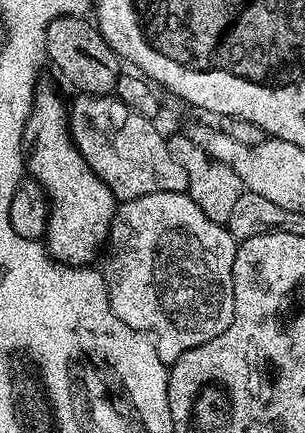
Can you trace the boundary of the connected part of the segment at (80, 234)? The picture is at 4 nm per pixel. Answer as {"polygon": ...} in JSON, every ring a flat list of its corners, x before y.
{"polygon":[[44,86,38,87,33,93,33,105,29,111,29,117,25,123,25,138,24,143,27,145,27,172,32,179,36,180,40,184,41,189,45,192,45,195,49,198,49,221,45,227,45,235,43,237,43,243,50,256,54,260,57,260,60,264,71,264,74,266,89,266,94,263,93,259,102,255,103,249,106,247,109,239,109,231,111,230,111,222,115,218,117,213,117,205,119,203,116,196,111,194,111,190,107,185,103,183,100,178,92,172,87,166,84,158,79,154,79,150,74,146,73,140,69,136,69,113,67,111,67,104,61,101,61,96,57,92,52,92,49,88]]}

